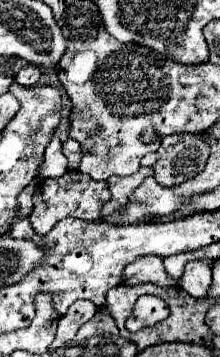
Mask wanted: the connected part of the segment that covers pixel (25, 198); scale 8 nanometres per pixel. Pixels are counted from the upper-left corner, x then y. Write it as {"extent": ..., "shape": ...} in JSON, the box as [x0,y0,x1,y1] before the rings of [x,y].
{"extent":[18,182,36,218],"shape":[[[32,182],[20,196],[18,196],[18,202],[20,202],[20,212],[18,212],[18,218],[22,218],[22,214],[30,214],[32,212],[32,194],[36,190],[36,182]]]}

